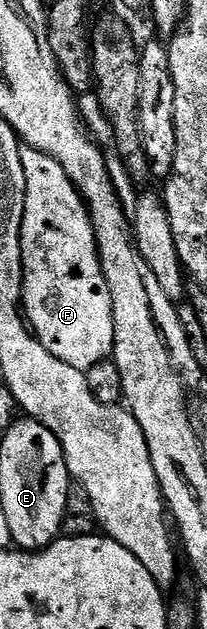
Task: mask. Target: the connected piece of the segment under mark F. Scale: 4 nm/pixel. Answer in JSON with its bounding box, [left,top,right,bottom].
[20,146,114,372]

